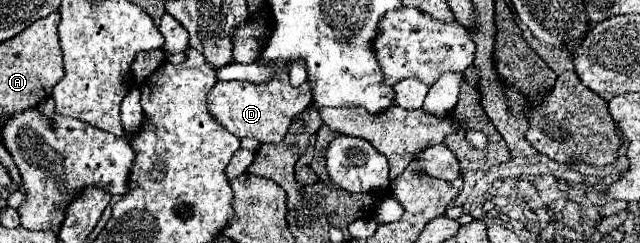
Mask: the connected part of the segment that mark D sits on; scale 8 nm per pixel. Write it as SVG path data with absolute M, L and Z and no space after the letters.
M283 69L273 77L269 83L253 85L247 81L229 81L229 83L217 83L209 93L209 113L225 127L229 133L243 137L253 137L261 143L279 143L287 127L291 125L291 119L299 115L303 109L307 109L311 103L311 87L309 83L303 83L301 87L289 85L289 73Z

